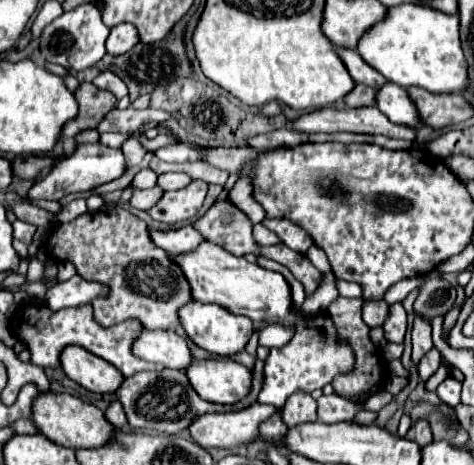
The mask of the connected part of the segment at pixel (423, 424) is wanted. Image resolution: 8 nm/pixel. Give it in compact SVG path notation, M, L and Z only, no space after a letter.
M425 418L419 420L419 422L415 422L415 424L409 428L409 432L405 434L405 438L417 442L417 444L423 448L425 444L429 444L429 442L433 440L433 434L431 434L431 426L429 426L429 422L427 422Z

